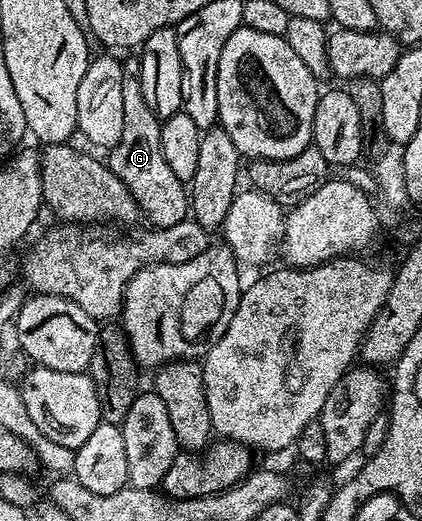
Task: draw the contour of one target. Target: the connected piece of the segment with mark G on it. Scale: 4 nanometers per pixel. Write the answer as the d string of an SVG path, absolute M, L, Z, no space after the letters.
M132 58L132 60L123 61L123 71L124 77L122 78L122 105L123 105L123 127L122 127L122 136L118 140L117 144L107 153L106 163L114 174L118 174L118 178L122 178L122 182L128 188L130 194L134 198L136 205L140 207L141 217L146 221L149 220L149 225L152 228L169 228L170 226L178 226L178 222L189 219L190 216L190 192L186 187L185 181L178 179L174 175L174 170L170 170L170 165L167 164L165 156L162 155L162 142L160 141L160 125L162 123L161 117L158 117L154 114L154 110L150 110L150 106L146 106L146 98L142 98L142 86L140 85L140 61L139 59Z

